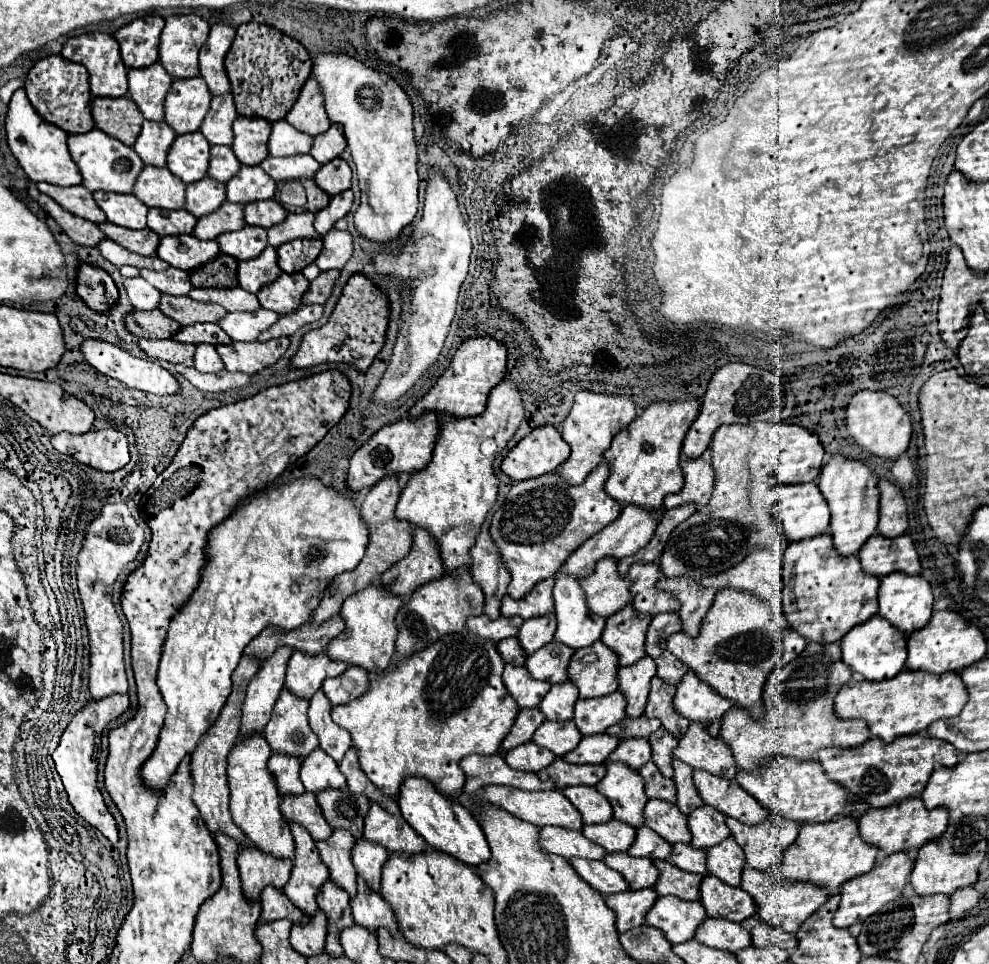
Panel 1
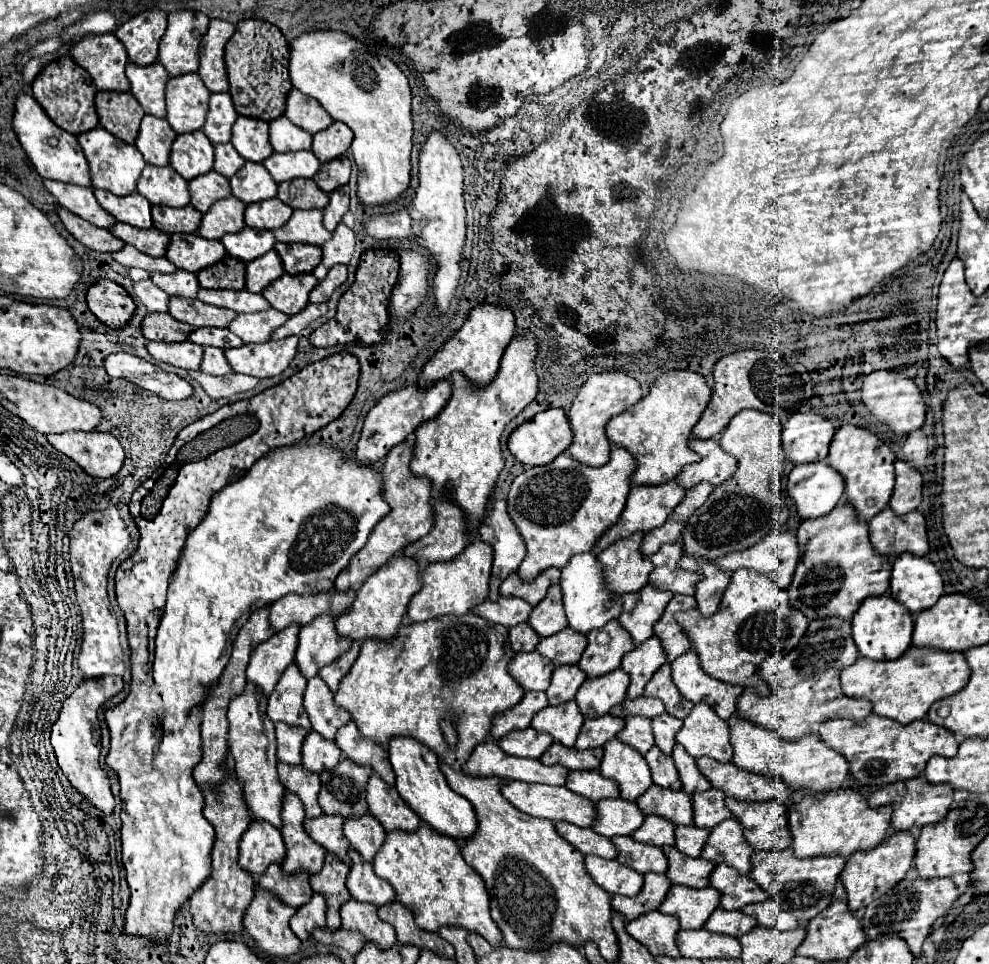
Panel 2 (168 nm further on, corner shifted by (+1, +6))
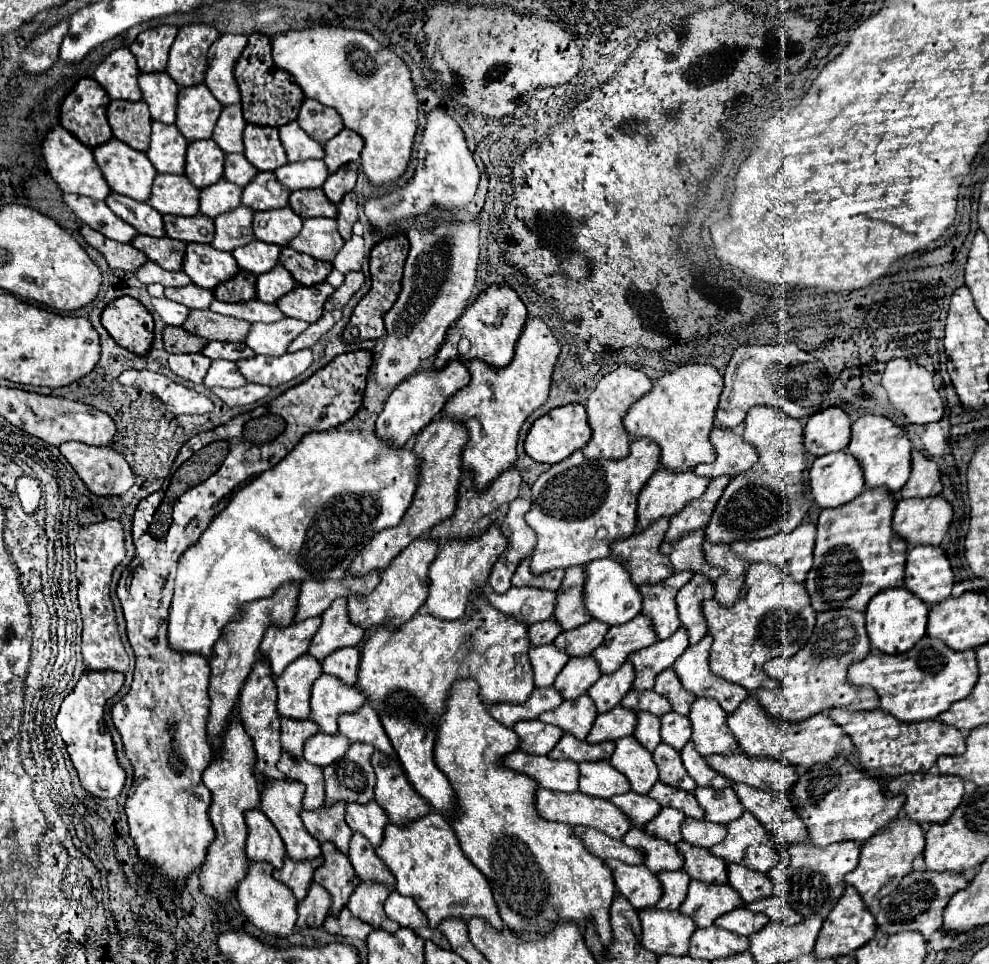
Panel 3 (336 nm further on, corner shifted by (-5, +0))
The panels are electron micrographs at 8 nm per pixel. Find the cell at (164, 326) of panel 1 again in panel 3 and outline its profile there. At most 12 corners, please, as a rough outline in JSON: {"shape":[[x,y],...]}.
{"shape":[[167,326],[163,342],[169,354],[195,354],[209,340],[181,326]]}

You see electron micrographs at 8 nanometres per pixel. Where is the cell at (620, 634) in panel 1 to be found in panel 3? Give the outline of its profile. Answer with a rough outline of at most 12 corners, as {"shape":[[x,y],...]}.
{"shape":[[675,572],[659,584],[643,584],[643,614],[657,638],[679,626],[677,592],[693,572]]}

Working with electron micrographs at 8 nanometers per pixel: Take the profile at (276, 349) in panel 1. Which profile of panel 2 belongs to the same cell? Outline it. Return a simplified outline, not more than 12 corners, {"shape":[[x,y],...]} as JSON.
{"shape":[[297,336],[223,352],[235,372],[255,378],[289,366]]}

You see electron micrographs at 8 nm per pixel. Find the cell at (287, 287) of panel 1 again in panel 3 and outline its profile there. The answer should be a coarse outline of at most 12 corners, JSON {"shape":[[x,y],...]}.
{"shape":[[327,282],[297,286],[277,306],[309,324],[323,314],[335,292]]}

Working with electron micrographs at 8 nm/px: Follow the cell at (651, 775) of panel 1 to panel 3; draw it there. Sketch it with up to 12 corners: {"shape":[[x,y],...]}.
{"shape":[[659,744],[653,758],[659,780],[695,792],[697,784],[669,744]]}

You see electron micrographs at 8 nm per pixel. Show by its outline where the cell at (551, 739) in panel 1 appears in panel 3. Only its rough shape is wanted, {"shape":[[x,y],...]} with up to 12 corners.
{"shape":[[587,694],[563,700],[539,720],[563,732],[587,738],[595,718],[595,702]]}

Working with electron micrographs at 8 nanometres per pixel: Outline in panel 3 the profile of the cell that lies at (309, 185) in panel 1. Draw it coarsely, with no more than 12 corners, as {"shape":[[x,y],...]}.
{"shape":[[295,190],[289,206],[303,220],[337,216],[323,190]]}

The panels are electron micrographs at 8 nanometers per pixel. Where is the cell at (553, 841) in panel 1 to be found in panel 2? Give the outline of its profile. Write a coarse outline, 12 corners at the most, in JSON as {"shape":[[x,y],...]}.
{"shape":[[555,822],[555,830],[581,854],[615,858],[611,840],[591,828]]}

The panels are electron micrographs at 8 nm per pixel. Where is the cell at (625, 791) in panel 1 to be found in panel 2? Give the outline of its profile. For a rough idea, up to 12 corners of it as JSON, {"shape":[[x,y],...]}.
{"shape":[[617,738],[603,748],[601,776],[637,802],[653,784],[645,758]]}

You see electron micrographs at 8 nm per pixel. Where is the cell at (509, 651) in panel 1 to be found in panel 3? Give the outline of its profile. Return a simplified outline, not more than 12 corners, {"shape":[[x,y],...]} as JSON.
{"shape":[[551,618],[529,626],[533,646],[553,642],[563,630]]}

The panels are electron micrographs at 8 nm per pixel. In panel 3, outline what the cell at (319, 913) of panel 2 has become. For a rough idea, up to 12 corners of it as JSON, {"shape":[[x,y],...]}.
{"shape":[[311,884],[297,902],[297,926],[321,926],[331,906],[329,892]]}

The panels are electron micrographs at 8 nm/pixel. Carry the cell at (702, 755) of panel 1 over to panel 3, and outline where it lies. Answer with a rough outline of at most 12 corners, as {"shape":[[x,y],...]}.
{"shape":[[713,698],[691,706],[691,740],[701,756],[739,748]]}

